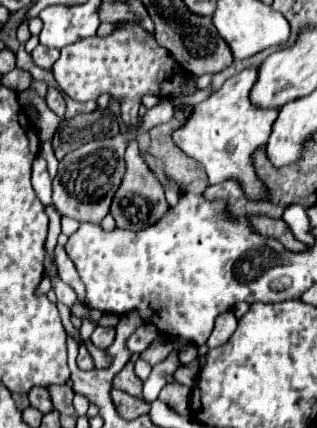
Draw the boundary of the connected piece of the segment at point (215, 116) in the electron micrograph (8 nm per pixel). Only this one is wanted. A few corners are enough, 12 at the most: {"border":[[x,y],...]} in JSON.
{"border":[[244,69],[172,131],[210,185],[268,197],[252,155],[276,111],[250,103]]}

